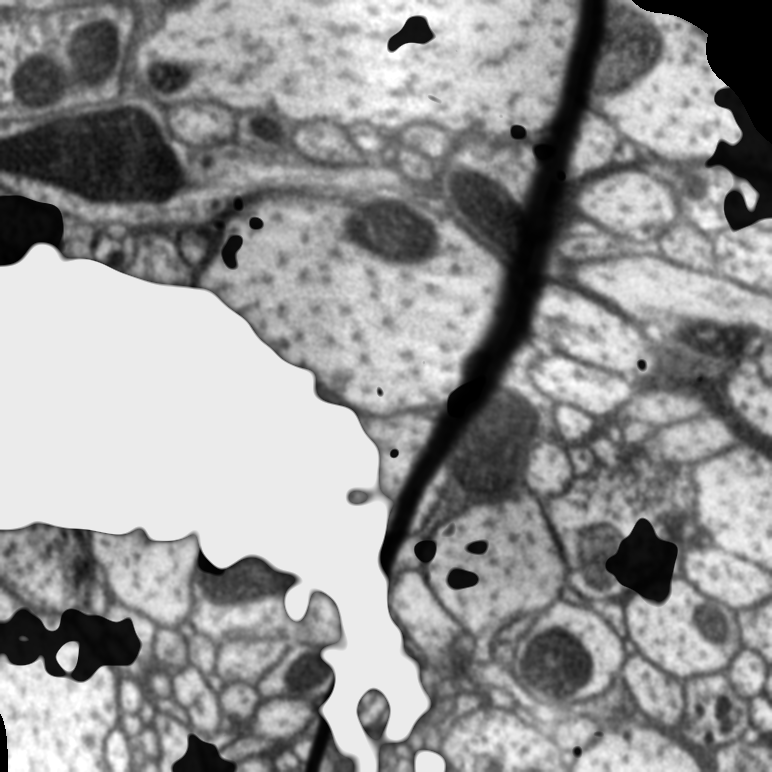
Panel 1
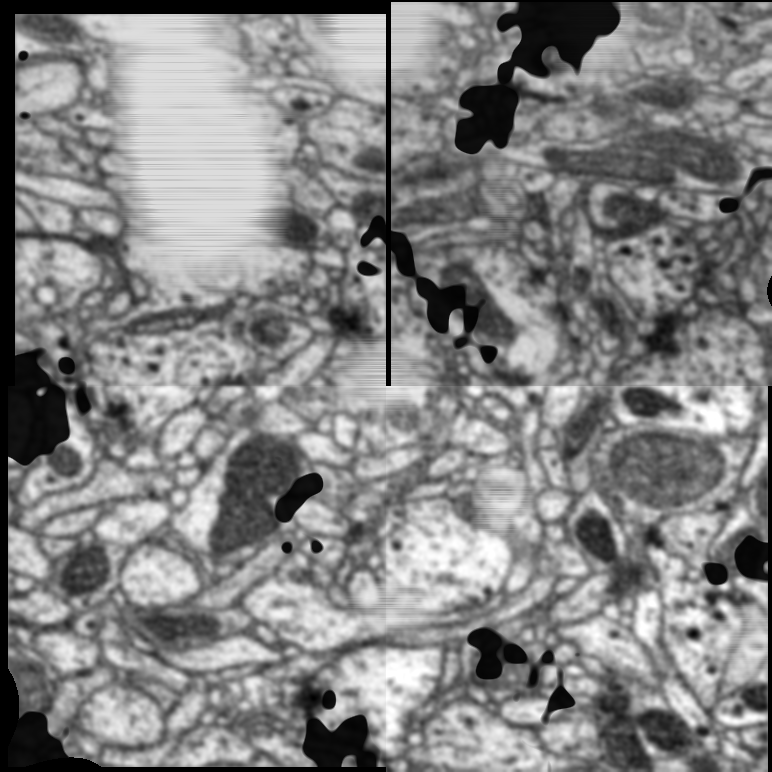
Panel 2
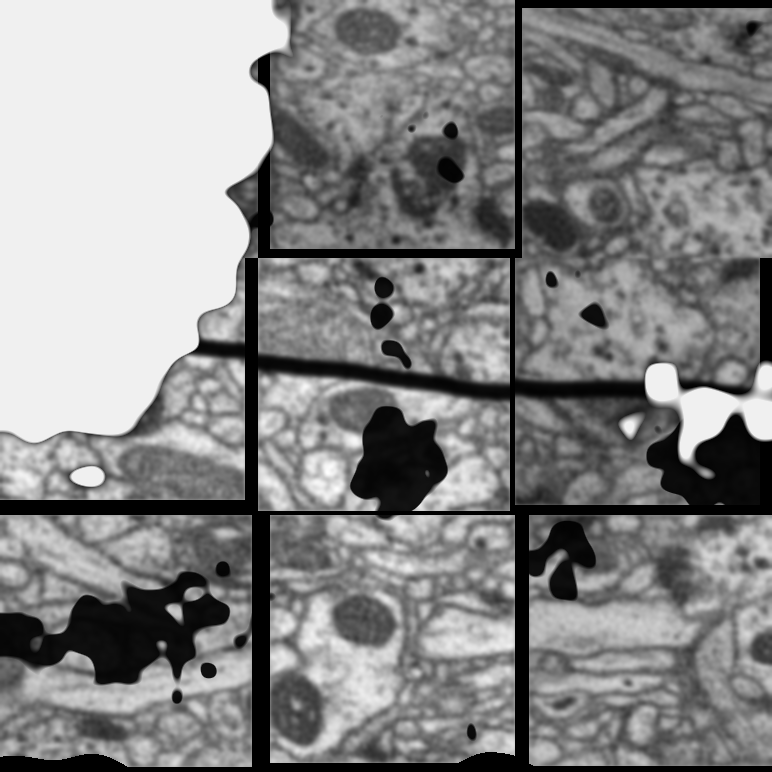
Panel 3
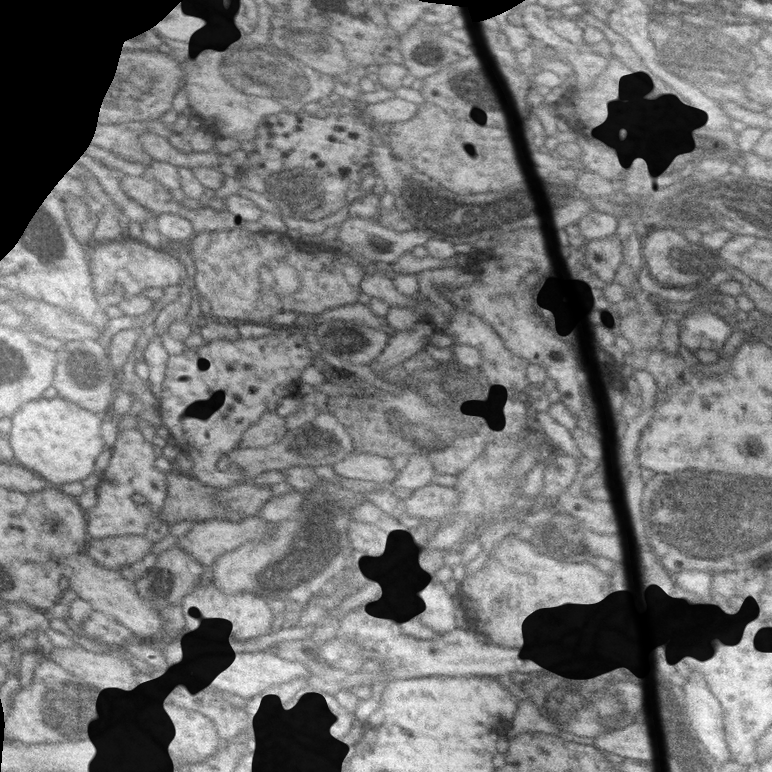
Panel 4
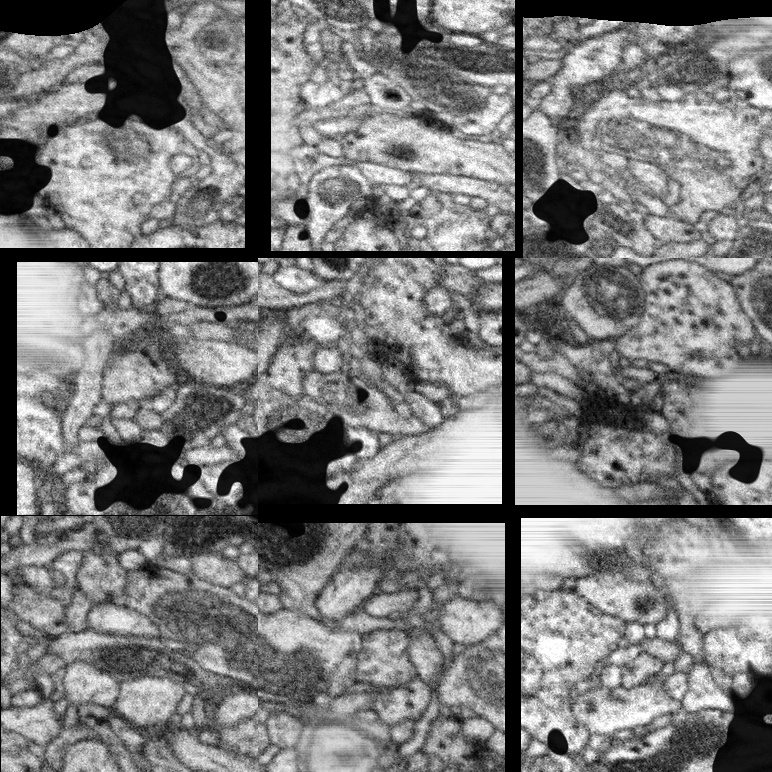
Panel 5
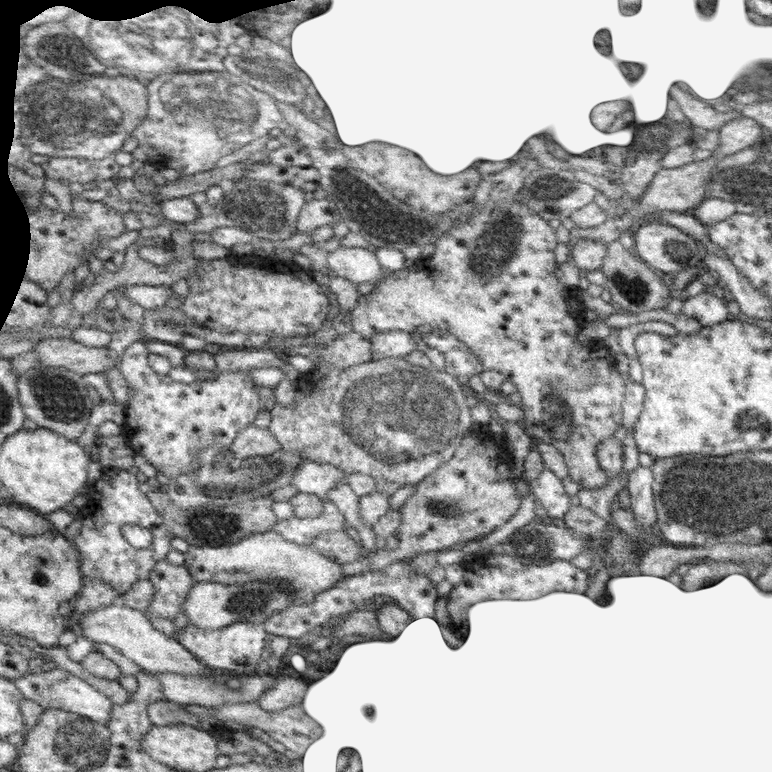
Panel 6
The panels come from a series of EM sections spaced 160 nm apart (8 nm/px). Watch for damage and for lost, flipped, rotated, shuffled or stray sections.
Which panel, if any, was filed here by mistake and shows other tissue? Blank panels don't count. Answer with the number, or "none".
1

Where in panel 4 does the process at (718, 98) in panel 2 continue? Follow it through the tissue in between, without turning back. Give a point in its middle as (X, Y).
(764, 169)

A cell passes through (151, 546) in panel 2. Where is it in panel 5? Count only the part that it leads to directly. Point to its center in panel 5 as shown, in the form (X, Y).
(146, 701)

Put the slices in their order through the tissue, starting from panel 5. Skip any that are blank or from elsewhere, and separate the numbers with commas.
5, 3, 6, 4, 2

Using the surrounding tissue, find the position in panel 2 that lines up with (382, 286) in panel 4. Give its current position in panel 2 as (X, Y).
(313, 274)

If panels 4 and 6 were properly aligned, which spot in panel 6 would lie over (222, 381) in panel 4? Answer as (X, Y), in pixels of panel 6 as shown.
(198, 403)

